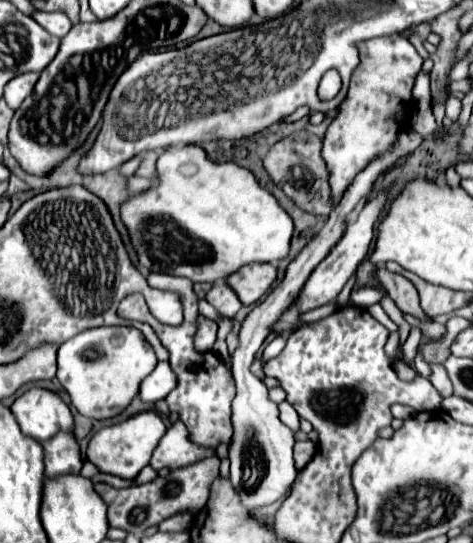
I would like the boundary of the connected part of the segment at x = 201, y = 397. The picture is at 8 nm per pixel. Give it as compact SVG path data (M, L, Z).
M149 274L147 278L151 288L157 290L169 290L179 294L181 302L183 302L183 312L185 312L185 322L179 326L167 326L161 324L155 316L149 314L149 308L143 300L141 294L131 294L127 298L121 300L117 314L121 318L127 320L139 320L139 322L147 322L155 334L159 336L161 344L169 350L171 358L171 368L175 370L177 378L179 378L179 386L169 394L167 404L171 412L179 412L181 420L185 422L185 426L189 428L191 440L205 446L205 448L217 448L219 442L229 442L231 434L233 434L233 426L229 420L229 402L235 396L235 386L231 382L231 374L229 370L223 366L223 362L213 354L213 352L205 352L199 354L193 350L193 336L195 336L195 320L199 316L197 310L197 296L193 292L193 282L187 278L179 278L179 276L169 276L169 274Z

